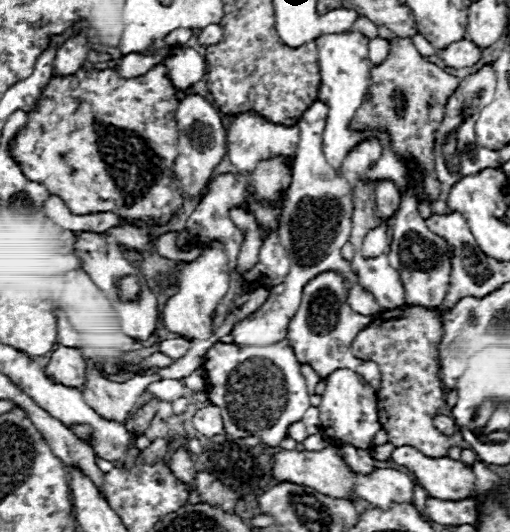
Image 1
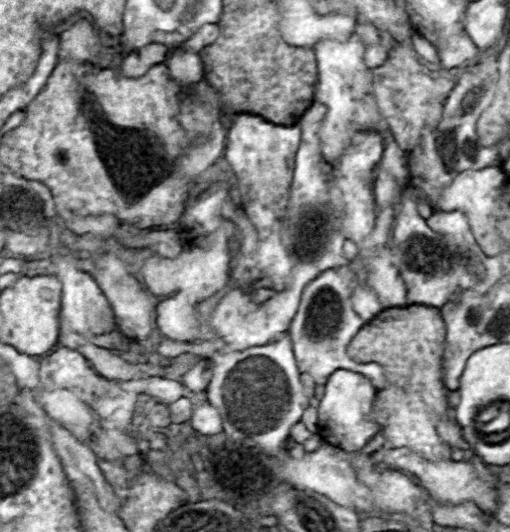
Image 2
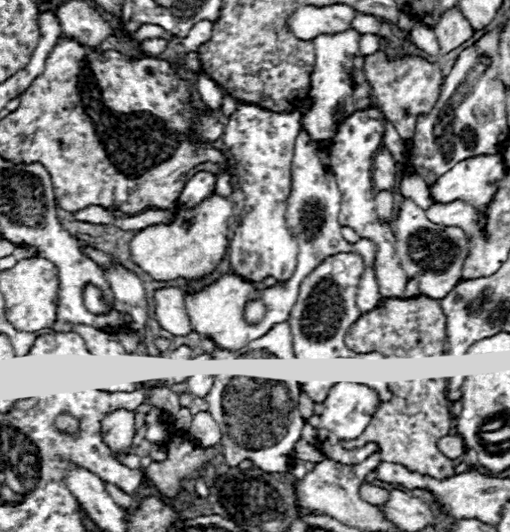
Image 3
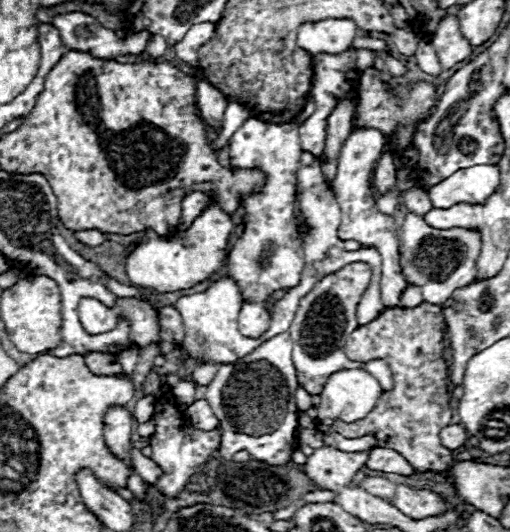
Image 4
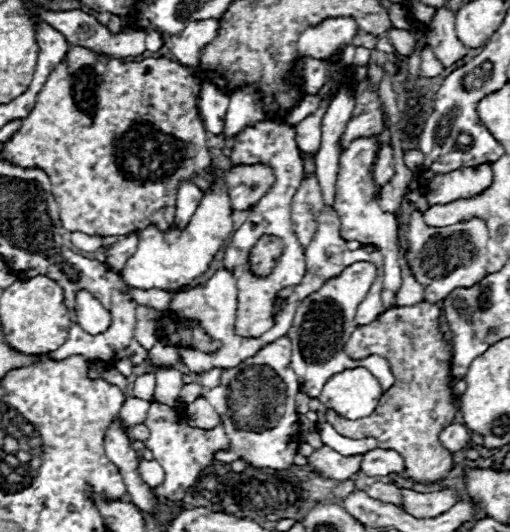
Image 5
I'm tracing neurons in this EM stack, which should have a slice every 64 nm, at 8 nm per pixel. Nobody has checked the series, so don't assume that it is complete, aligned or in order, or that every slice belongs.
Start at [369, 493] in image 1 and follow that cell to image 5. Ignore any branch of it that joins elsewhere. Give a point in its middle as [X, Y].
[422, 506]

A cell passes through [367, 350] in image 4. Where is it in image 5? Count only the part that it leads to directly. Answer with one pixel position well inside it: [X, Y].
[411, 416]

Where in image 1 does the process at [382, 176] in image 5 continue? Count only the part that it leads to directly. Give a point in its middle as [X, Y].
[387, 197]

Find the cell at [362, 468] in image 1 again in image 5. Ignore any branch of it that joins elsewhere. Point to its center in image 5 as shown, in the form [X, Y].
[383, 492]

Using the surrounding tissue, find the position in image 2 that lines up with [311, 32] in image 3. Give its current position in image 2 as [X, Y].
[312, 43]

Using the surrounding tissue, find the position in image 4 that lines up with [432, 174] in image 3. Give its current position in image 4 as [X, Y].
[433, 183]

